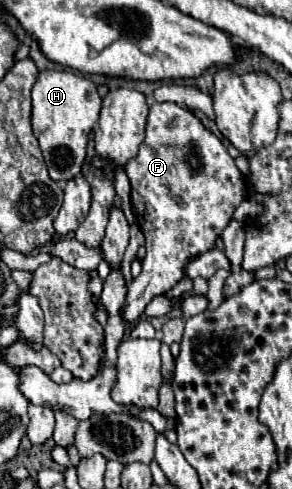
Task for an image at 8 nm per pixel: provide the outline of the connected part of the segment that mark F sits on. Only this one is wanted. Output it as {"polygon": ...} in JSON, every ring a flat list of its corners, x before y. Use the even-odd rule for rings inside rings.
{"polygon":[[175,102,151,104,145,140,139,146,137,158,125,166,125,172,131,182,131,206,137,224,145,234,147,248,147,256,141,260,141,274,131,282,123,306,123,318,127,322,135,322,151,298,169,292,183,278,183,270,187,268,187,262,193,260,193,256,199,256,215,246,217,236,221,236,225,226,231,222,235,208,241,204,241,200,247,198,247,184,223,142,211,134,199,122,199,118,195,118,195,114]]}

